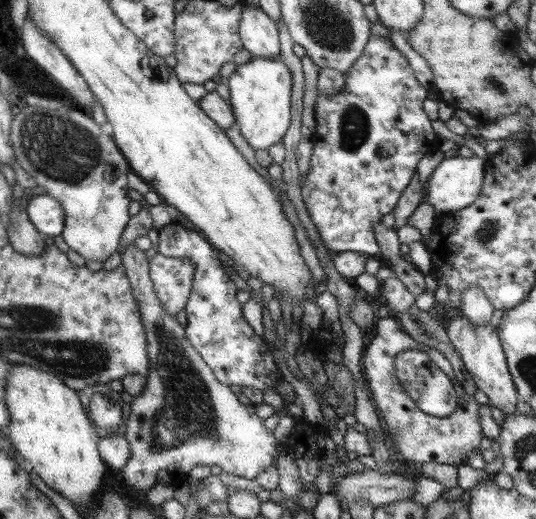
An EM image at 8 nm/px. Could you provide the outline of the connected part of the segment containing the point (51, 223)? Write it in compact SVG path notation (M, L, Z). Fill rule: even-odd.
M48 194L34 195L28 201L26 213L34 227L44 235L62 235L65 226L63 205Z

